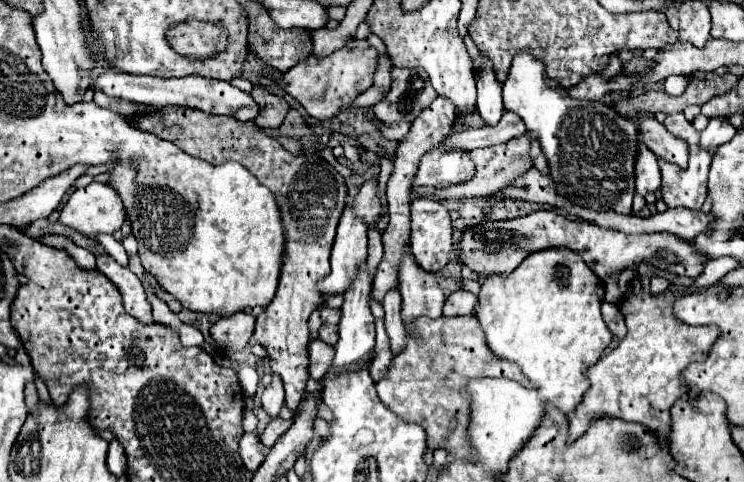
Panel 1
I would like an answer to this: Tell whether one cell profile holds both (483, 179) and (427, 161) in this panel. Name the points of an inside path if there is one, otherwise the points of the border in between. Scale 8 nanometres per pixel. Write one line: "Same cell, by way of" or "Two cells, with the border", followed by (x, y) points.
Two cells, with the border (414, 186), (447, 188), (448, 186), (468, 181), (471, 179), (472, 174), (475, 174), (475, 166), (472, 164), (469, 152)

